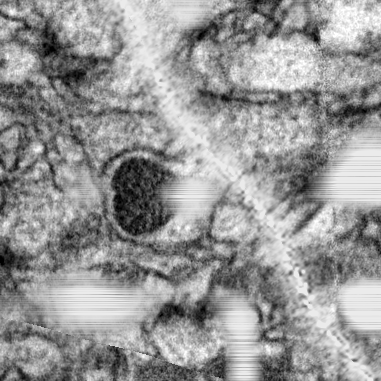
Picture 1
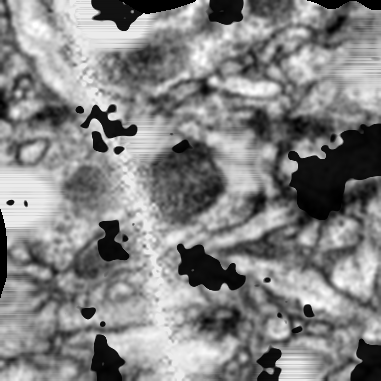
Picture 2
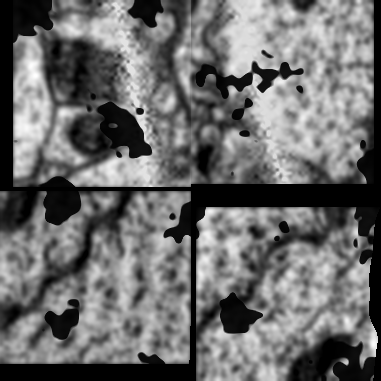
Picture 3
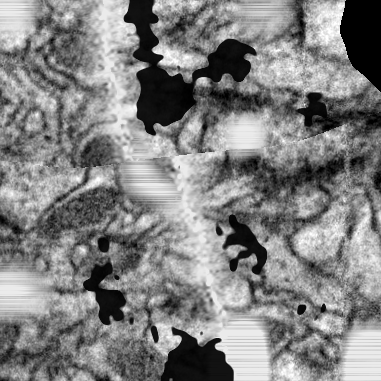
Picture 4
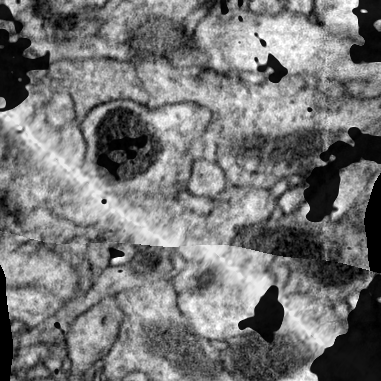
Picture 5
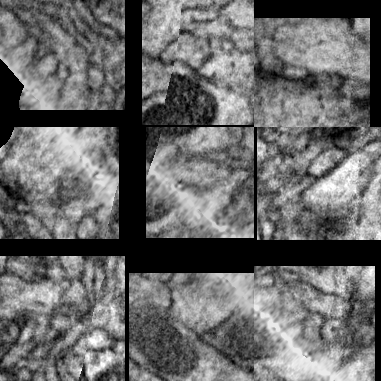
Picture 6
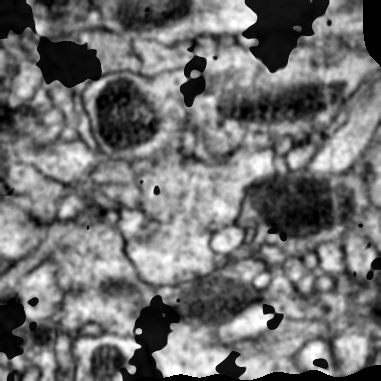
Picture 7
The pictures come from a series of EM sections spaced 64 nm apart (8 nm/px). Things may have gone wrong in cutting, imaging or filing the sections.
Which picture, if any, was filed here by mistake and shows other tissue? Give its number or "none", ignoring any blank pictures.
3

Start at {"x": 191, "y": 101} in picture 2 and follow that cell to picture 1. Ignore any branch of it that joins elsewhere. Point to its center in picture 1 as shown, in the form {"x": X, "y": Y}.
{"x": 105, "y": 136}

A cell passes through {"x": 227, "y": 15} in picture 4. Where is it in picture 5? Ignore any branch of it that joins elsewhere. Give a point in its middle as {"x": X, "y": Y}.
{"x": 265, "y": 2}

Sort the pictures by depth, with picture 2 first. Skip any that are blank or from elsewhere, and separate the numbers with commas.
2, 4, 6, 1, 5, 7

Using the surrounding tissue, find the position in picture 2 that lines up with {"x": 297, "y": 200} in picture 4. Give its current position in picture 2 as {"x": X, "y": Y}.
{"x": 330, "y": 230}

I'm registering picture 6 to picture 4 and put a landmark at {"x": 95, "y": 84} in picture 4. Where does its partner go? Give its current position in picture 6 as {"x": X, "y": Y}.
{"x": 153, "y": 53}

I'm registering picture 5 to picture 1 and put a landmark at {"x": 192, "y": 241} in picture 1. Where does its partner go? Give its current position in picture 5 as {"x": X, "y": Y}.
{"x": 171, "y": 194}

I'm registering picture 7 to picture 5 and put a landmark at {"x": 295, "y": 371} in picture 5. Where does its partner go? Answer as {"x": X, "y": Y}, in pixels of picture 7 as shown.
{"x": 249, "y": 312}

